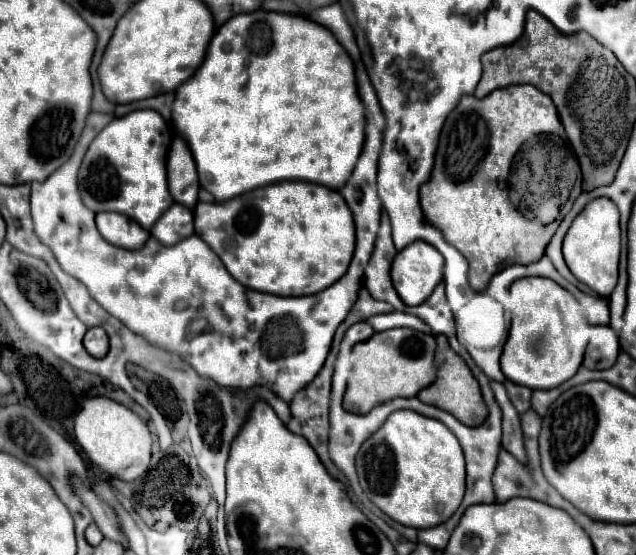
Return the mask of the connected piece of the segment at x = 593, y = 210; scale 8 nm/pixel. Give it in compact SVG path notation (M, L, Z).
M594 198L574 218L562 244L564 260L572 274L590 286L596 294L608 298L618 282L618 258L620 258L620 224L618 208L608 198Z

